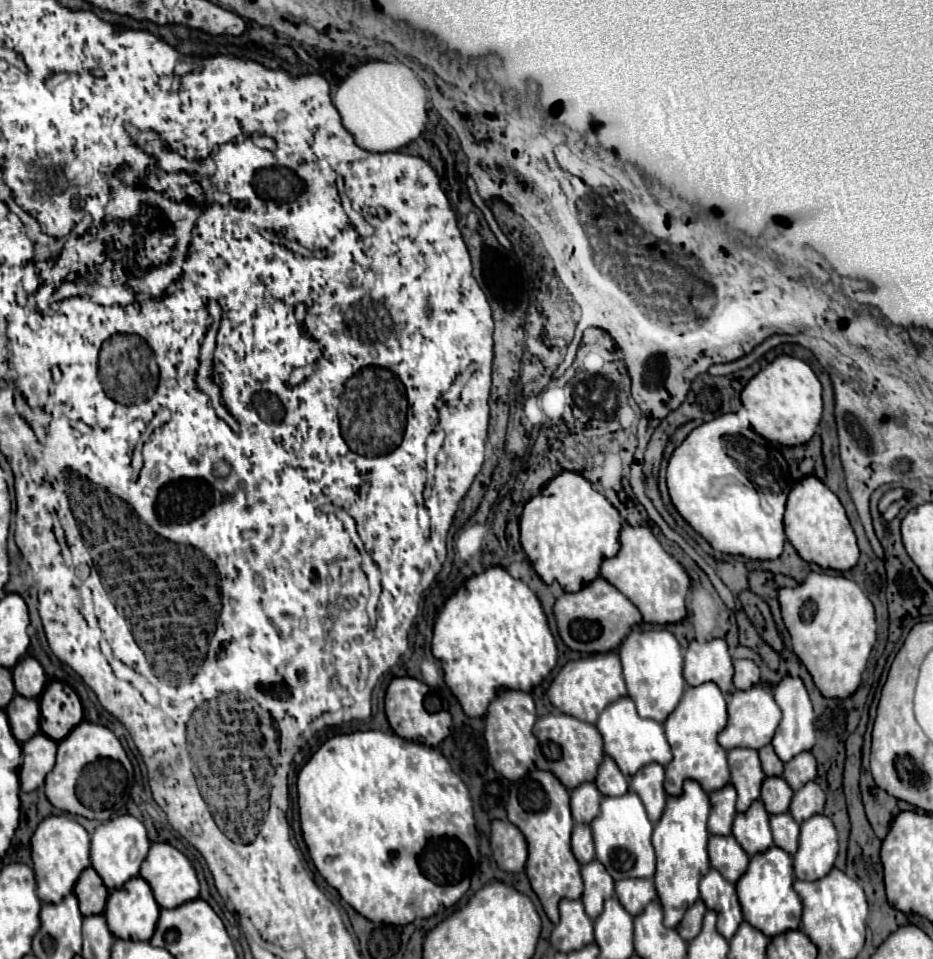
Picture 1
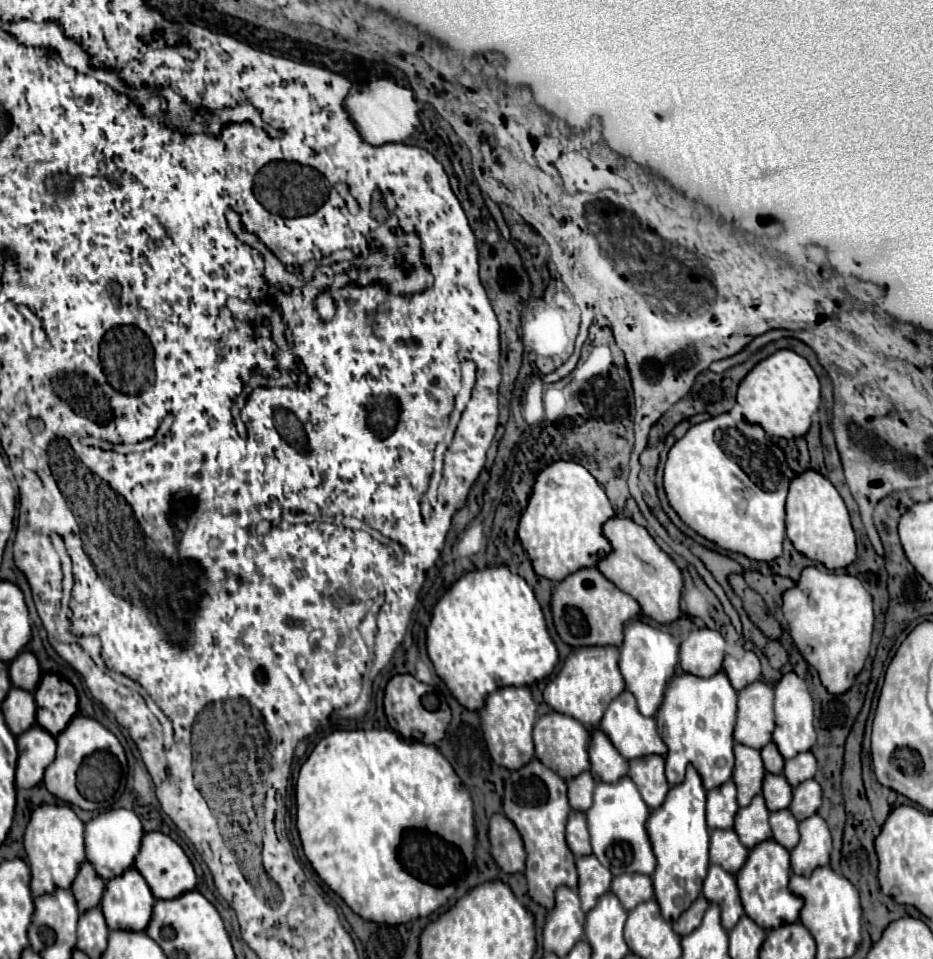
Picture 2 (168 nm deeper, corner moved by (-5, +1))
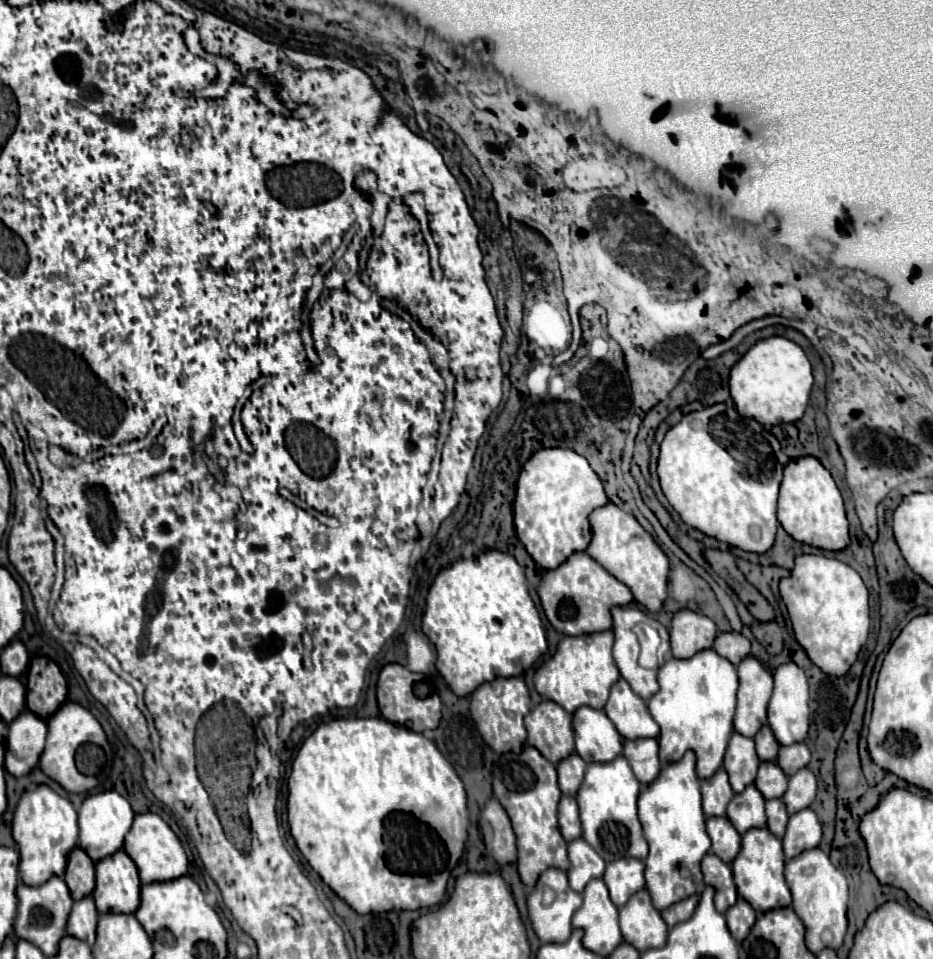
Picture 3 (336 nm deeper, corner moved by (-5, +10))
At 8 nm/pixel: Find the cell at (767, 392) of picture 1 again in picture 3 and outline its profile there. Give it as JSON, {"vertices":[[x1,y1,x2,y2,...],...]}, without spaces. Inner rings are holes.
{"vertices":[[771,336,753,344,729,374,729,392,737,412,763,426,799,420,805,412,811,386,813,374,805,352,783,336]]}

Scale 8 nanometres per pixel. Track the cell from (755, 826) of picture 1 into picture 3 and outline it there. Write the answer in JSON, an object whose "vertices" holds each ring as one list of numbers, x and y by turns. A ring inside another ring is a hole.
{"vertices":[[749,784,743,792,733,796,731,804,727,806,727,818,739,834,745,834,751,828,765,828,767,816,763,794]]}

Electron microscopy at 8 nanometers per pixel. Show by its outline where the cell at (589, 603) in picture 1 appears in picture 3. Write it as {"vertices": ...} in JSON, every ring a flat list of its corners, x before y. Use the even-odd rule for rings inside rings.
{"vertices":[[575,552,559,568,545,572,537,588,543,612,549,612,549,624,569,636,581,636,611,628,611,606,627,606,633,602,631,590,597,564,587,552]]}

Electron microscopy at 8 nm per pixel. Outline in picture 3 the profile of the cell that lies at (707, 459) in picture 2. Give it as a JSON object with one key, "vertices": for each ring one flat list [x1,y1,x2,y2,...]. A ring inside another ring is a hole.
{"vertices":[[731,402,713,404,709,408,685,414,663,438,657,474,661,490,669,504,679,512,687,526,701,530,719,542,737,546,747,552,767,552,775,542,777,532,777,494,783,478,783,468,789,458,781,452,777,438,753,418,737,414]]}

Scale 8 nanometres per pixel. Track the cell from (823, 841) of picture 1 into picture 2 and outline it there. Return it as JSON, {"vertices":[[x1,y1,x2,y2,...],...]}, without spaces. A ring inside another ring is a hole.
{"vertices":[[821,815,801,821,799,833,801,833,801,841,791,851,791,869,797,875,809,877,819,865,829,865,833,839]]}

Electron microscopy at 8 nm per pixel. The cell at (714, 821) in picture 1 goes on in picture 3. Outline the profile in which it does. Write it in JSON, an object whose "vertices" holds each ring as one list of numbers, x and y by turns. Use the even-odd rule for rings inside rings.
{"vertices":[[719,768,715,776,701,780,701,796,703,796,703,812,705,816,725,816,725,808,735,796,729,786,727,772]]}

